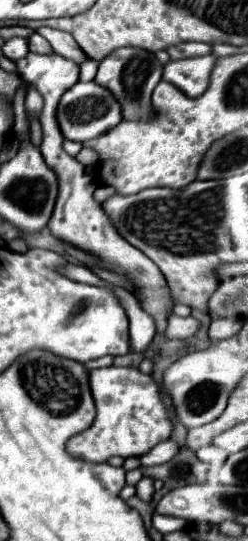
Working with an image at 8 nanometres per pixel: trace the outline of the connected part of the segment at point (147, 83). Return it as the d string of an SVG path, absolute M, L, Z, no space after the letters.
M125 47L125 49L117 49L115 53L111 53L109 57L105 57L101 61L99 71L95 75L95 83L103 85L105 89L109 89L113 93L113 97L117 97L117 101L123 109L125 121L141 121L141 119L149 119L153 115L151 93L161 79L161 71L163 71L163 65L155 59L153 53L143 51L143 49Z

